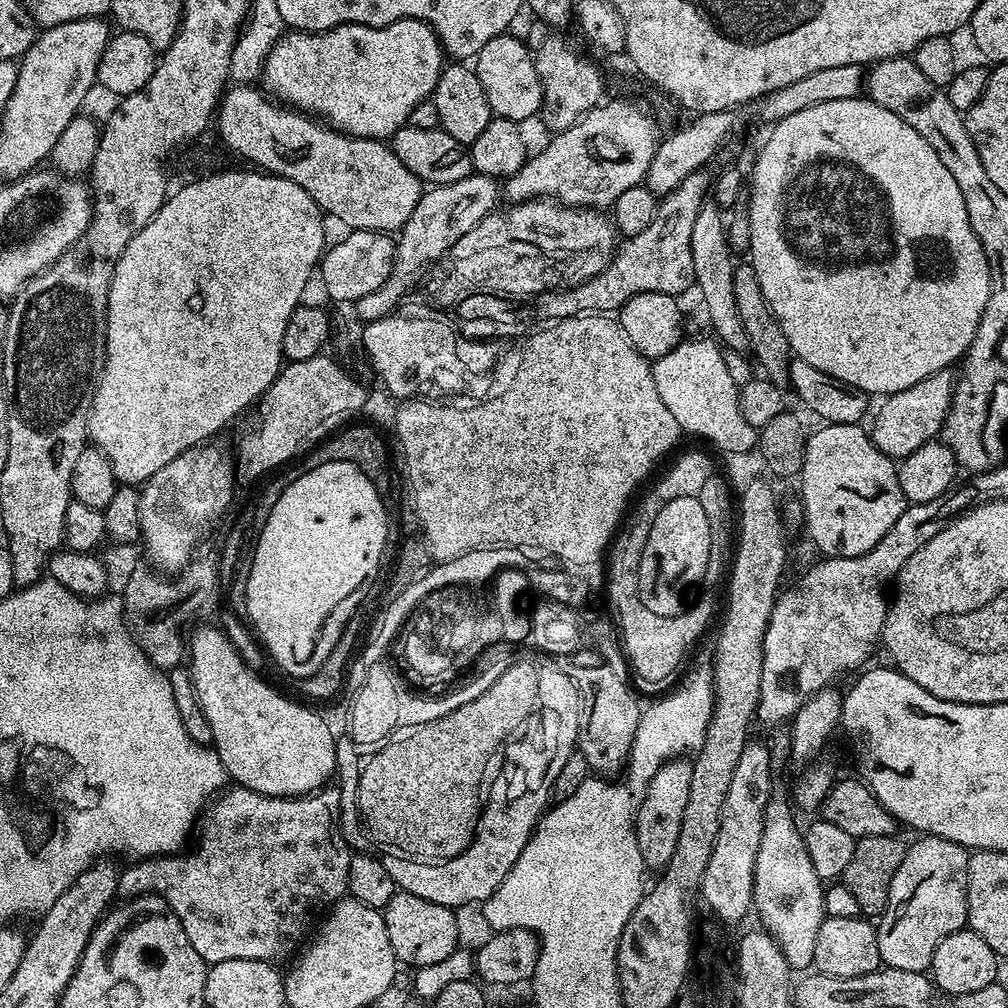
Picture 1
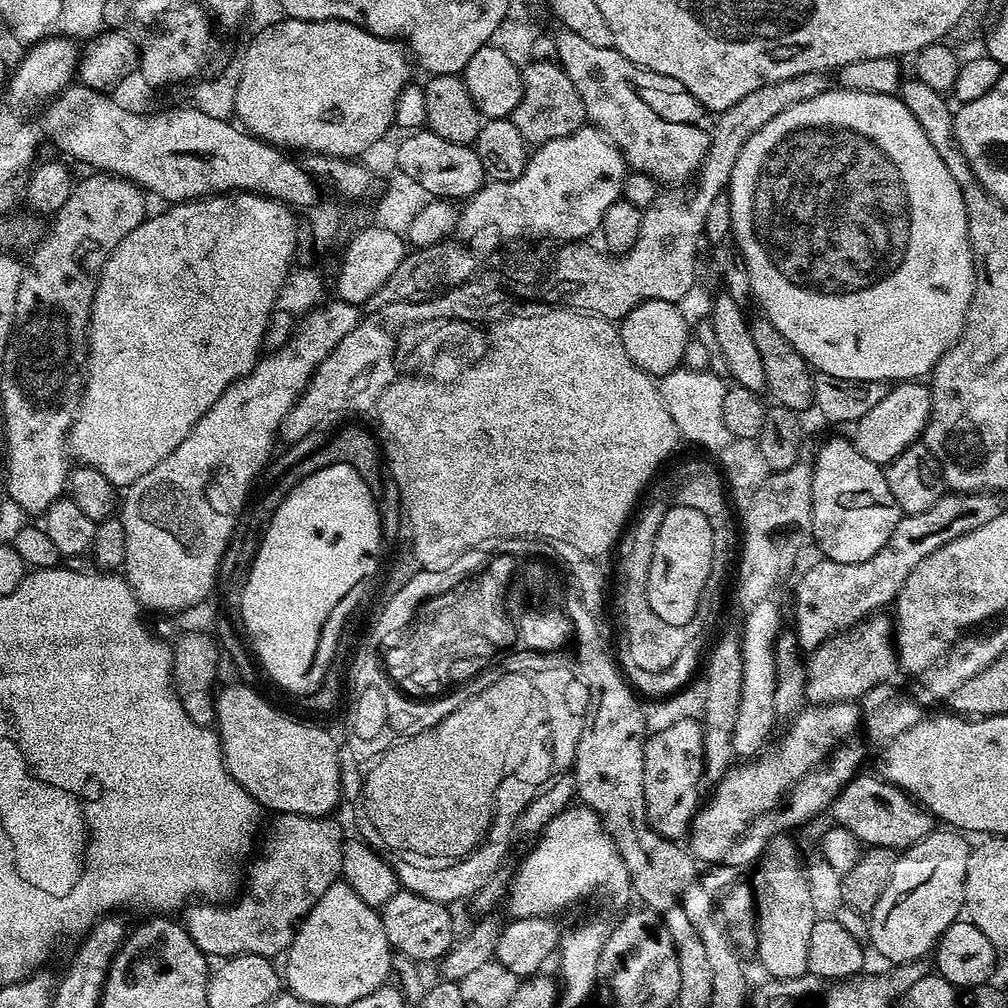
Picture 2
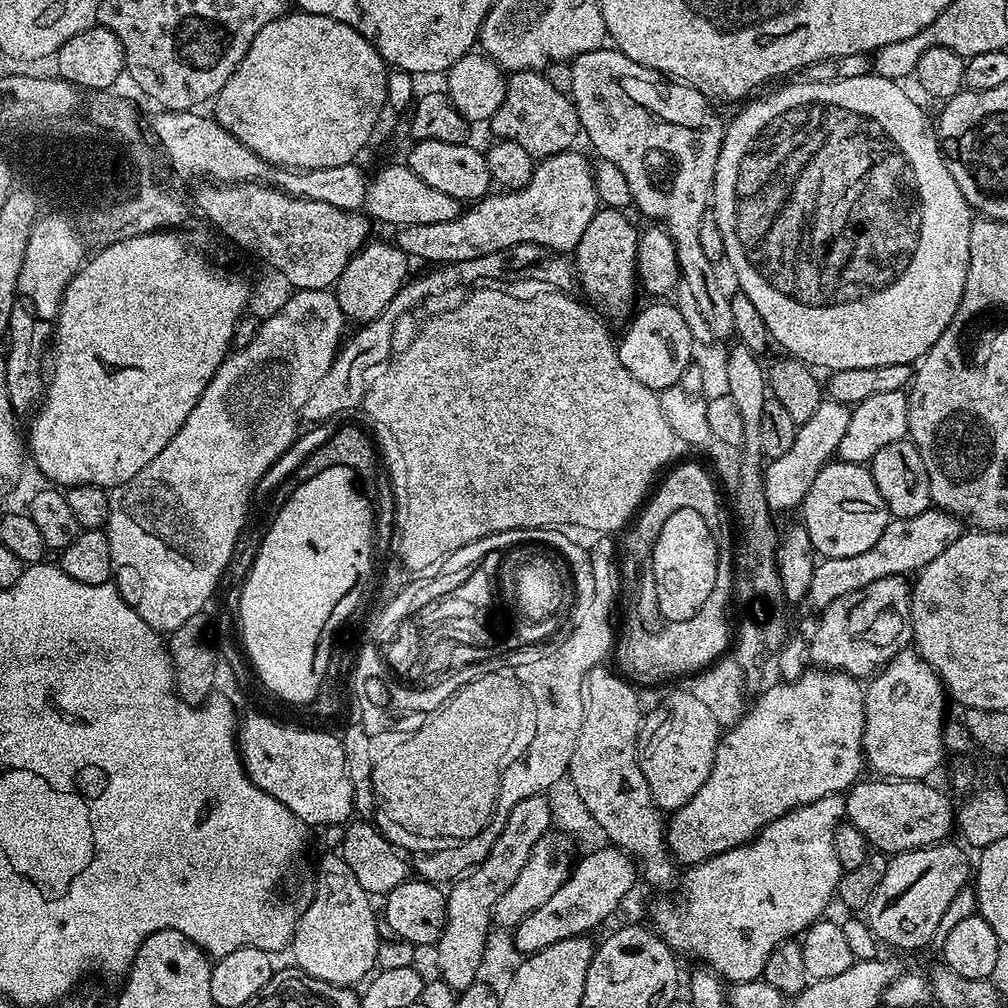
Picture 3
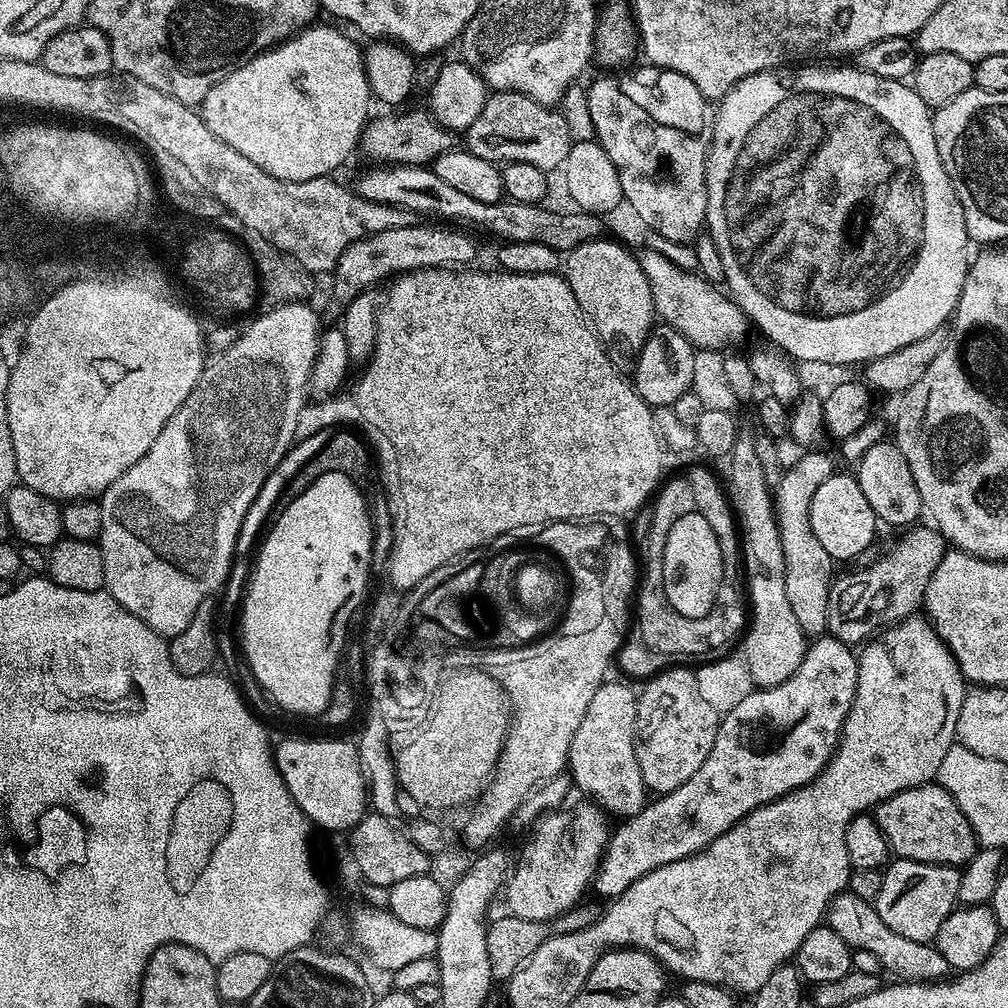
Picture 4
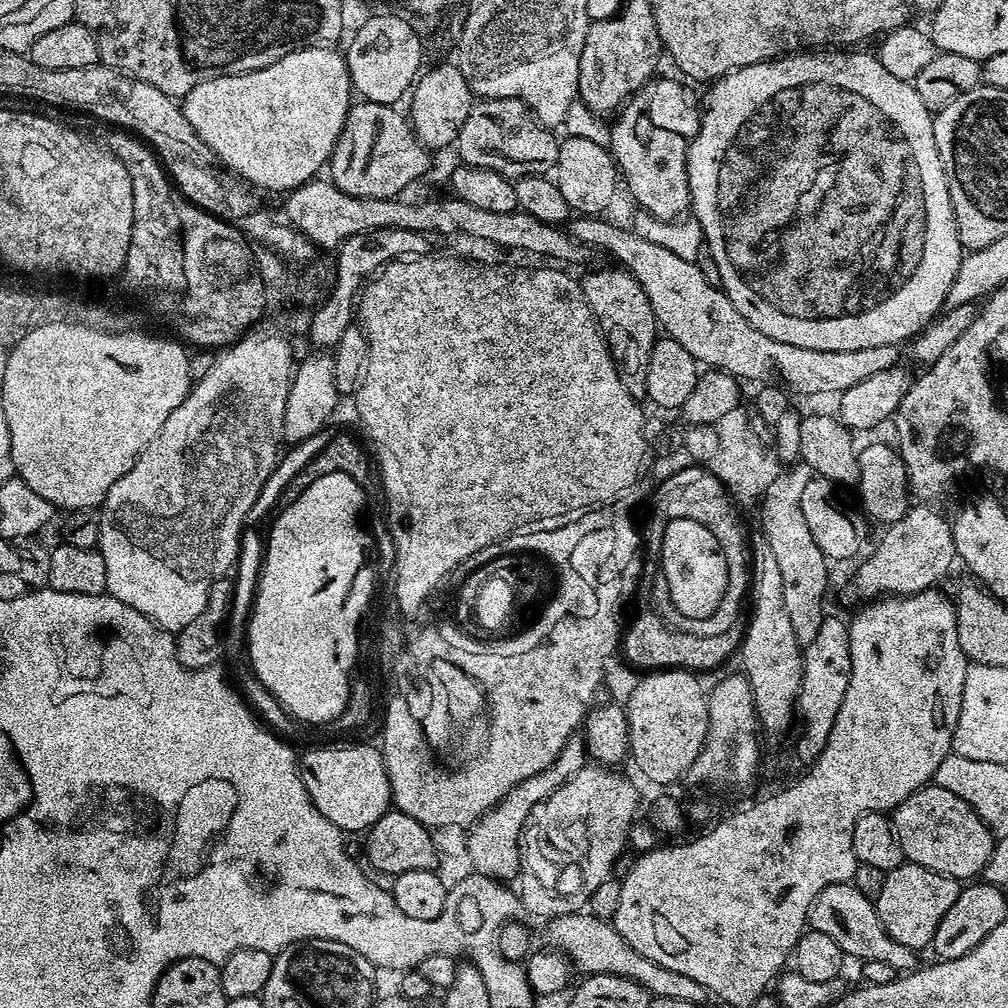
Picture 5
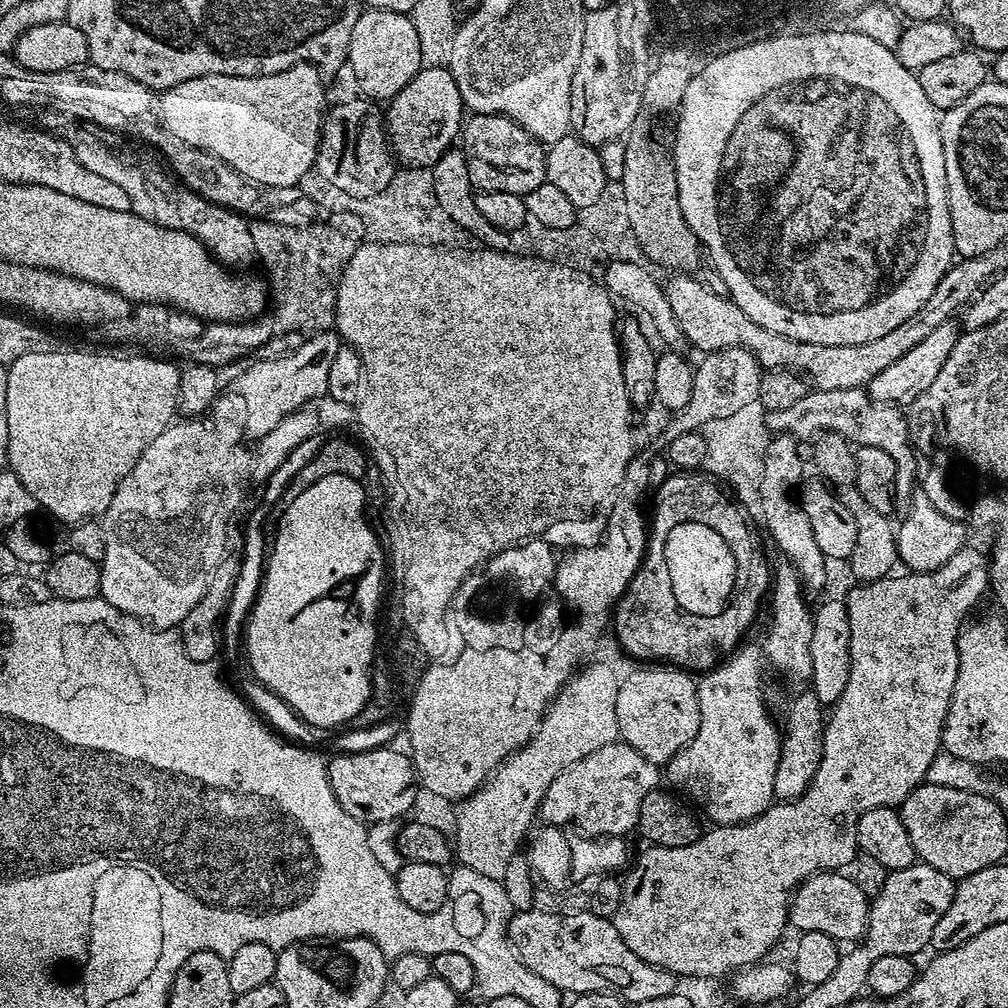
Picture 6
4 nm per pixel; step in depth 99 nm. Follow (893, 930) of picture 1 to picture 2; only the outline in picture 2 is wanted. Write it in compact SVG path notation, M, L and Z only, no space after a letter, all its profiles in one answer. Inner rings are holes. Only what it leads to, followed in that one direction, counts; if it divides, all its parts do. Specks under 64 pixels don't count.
M934 830L914 846L903 849L894 862L894 874L878 898L878 906L870 913L868 940L876 947L876 952L889 965L905 964L911 960L923 960L935 949L943 934L964 912L964 891L966 890L966 866L970 844L956 830Z

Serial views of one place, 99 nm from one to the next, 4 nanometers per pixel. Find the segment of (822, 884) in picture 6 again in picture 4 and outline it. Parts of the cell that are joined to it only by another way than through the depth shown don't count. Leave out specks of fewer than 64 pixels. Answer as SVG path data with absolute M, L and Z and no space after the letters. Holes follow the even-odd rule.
M850 891L838 893L828 904L826 913L826 927L834 930L842 942L846 942L849 948L855 950L870 950L874 958L878 958L881 969L889 972L890 977L900 982L910 984L930 984L945 979L950 969L946 958L931 943L910 942L910 938L902 938L902 934L894 934L882 918L878 918L875 907L869 901L858 898Z

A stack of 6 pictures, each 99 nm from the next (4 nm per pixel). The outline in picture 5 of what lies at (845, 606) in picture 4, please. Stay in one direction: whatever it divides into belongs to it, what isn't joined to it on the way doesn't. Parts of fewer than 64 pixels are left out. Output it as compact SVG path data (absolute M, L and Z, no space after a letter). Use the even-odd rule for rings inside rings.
M909 507L905 516L887 525L883 532L884 537L877 542L876 549L859 561L861 564L857 566L852 581L845 586L846 599L872 602L886 596L909 596L924 592L939 585L939 580L951 570L952 563L957 563L949 517L932 508Z

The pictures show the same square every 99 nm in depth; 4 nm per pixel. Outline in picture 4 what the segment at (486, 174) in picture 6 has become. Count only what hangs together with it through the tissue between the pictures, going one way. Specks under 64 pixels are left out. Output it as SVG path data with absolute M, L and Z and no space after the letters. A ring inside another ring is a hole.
M493 91L488 97L482 114L466 130L467 151L478 154L500 166L504 163L530 162L547 173L552 168L559 169L570 154L574 143L572 128L562 113L555 107L536 102L534 98L521 92Z

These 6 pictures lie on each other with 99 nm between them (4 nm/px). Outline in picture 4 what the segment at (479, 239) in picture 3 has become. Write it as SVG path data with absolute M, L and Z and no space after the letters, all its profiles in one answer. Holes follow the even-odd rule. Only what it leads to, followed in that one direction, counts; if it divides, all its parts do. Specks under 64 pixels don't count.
M417 222L410 226L398 226L398 230L382 230L378 234L370 234L350 246L338 258L332 280L332 292L336 295L337 305L349 304L360 292L367 292L379 280L395 277L397 274L414 272L418 268L447 268L449 266L468 266L471 260L475 261L478 256L478 243L472 236L464 232L451 232L451 227L440 222Z

